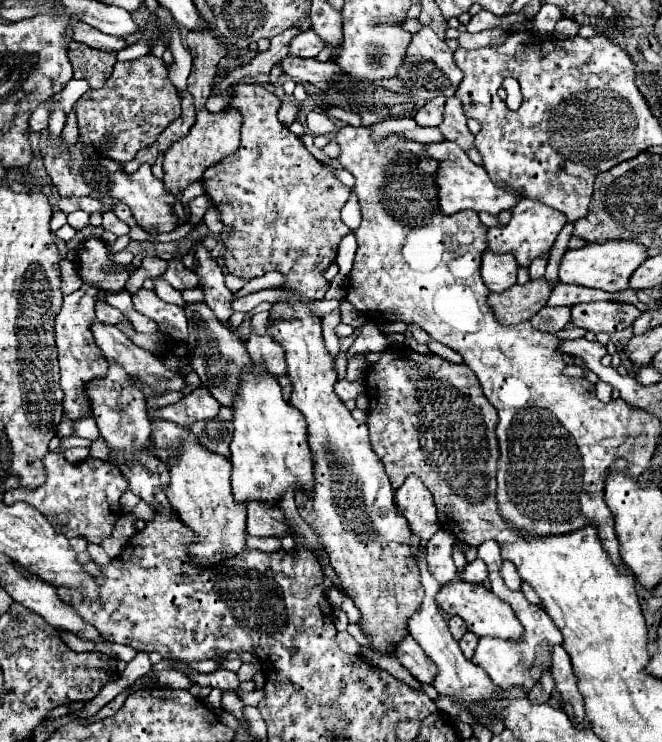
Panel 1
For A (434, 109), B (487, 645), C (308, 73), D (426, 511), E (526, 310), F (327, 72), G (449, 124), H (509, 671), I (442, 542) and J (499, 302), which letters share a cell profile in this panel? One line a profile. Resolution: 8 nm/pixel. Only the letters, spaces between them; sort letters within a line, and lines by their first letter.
A
B H
C F
D
E J
G
I

